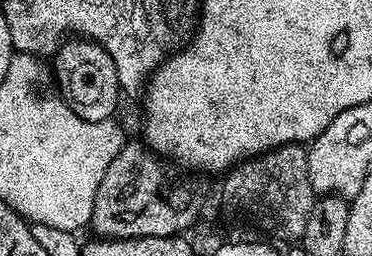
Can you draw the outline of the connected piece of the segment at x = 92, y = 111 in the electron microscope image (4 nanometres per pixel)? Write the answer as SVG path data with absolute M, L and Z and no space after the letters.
M83 37L69 38L56 48L52 61L56 83L60 86L58 94L70 109L74 109L74 113L78 113L78 117L86 121L102 121L115 116L116 106L122 98L118 69L114 69L114 61L100 43Z

